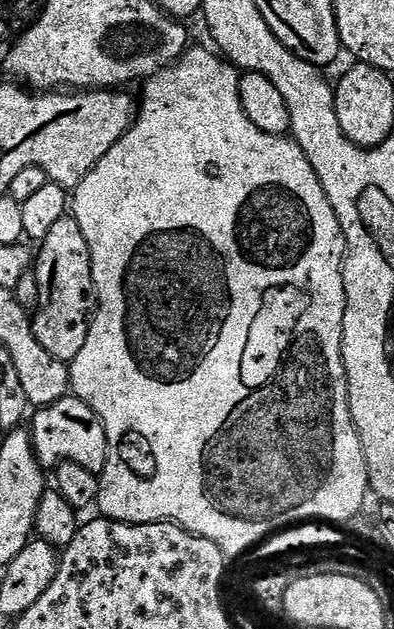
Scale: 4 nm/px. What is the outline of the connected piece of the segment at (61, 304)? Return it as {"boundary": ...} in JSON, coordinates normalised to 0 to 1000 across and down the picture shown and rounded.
{"boundary":[[[168,345],[147,351],[127,370],[117,370],[99,393],[102,405],[96,399],[86,412],[86,437],[91,431],[102,490],[86,494],[81,528],[117,561],[180,579],[183,571],[208,561],[208,548],[218,548],[218,536],[234,521],[234,502],[249,486],[228,390],[218,390],[218,377],[208,377],[193,347]]]}

